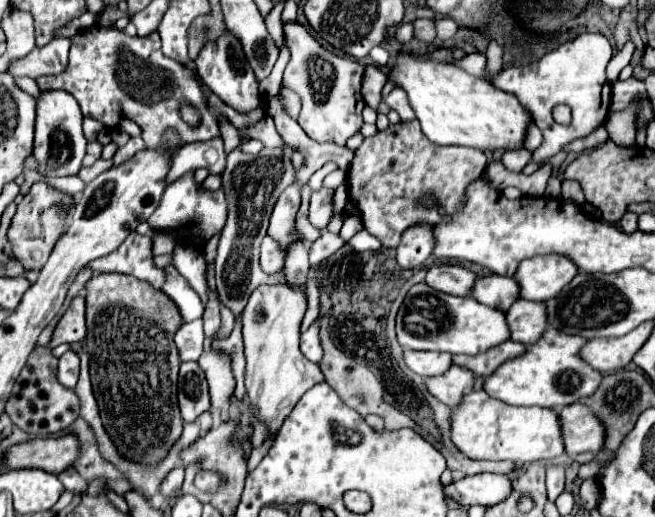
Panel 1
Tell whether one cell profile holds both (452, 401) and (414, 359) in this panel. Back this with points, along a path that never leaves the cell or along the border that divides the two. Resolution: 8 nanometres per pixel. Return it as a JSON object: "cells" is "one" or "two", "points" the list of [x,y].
{"cells":"two","points":[[426,378],[444,375],[444,373],[446,373],[446,371],[450,369],[450,367],[453,364]]}

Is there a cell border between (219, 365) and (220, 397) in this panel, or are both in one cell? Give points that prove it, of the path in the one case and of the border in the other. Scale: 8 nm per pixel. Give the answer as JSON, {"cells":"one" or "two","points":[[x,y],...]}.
{"cells":"one","points":[[220,381]]}

